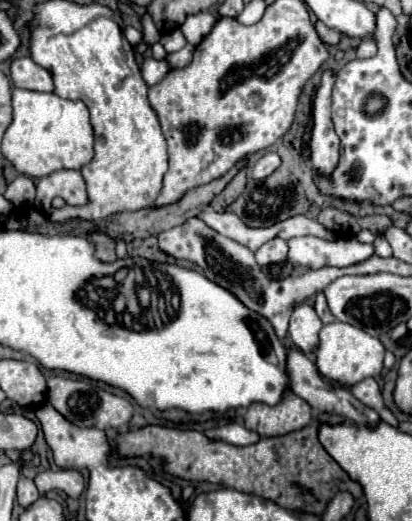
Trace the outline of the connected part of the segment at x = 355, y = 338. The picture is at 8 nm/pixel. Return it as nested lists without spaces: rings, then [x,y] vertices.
[[[333,321],[321,327],[319,331],[319,347],[315,351],[315,365],[319,373],[339,387],[351,387],[367,377],[377,377],[383,369],[385,347],[377,337],[367,335],[363,329],[357,329],[349,323]]]

